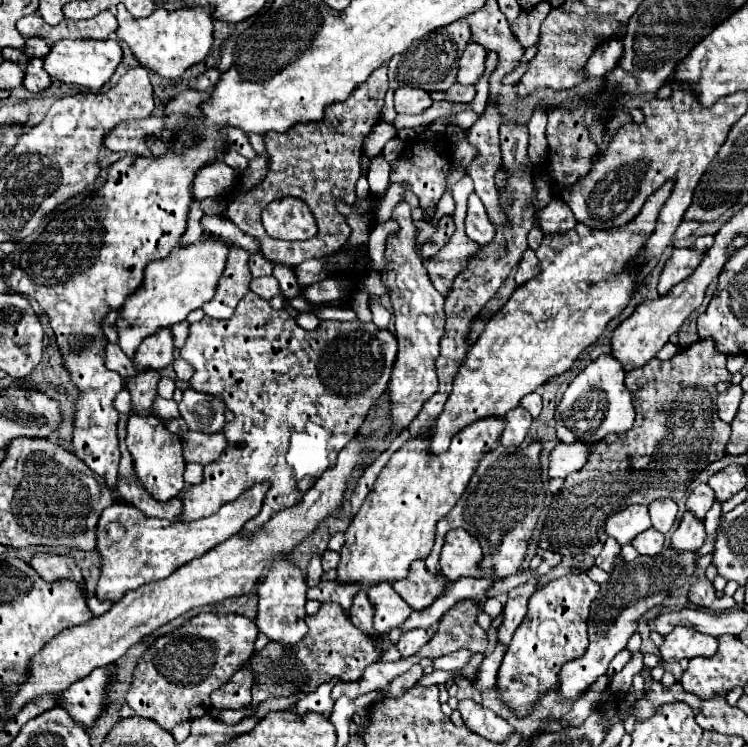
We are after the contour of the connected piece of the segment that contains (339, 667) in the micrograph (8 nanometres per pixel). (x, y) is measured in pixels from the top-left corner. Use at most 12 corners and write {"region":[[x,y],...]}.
{"region":[[322,603],[304,641],[270,641],[244,663],[252,701],[312,693],[360,681],[384,653],[336,603]]}

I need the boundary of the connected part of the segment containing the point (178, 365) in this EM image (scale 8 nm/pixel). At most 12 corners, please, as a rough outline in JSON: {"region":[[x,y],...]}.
{"region":[[182,357],[174,361],[178,379],[190,381],[193,367]]}

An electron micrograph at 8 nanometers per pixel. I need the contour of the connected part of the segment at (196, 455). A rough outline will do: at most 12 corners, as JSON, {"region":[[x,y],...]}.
{"region":[[186,431],[184,459],[200,465],[226,449],[222,433]]}

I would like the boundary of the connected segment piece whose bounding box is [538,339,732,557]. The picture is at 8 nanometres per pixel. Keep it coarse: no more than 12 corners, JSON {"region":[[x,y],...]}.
{"region":[[712,339],[624,383],[628,433],[590,447],[538,547],[574,557],[632,503],[680,501],[724,457]]}

